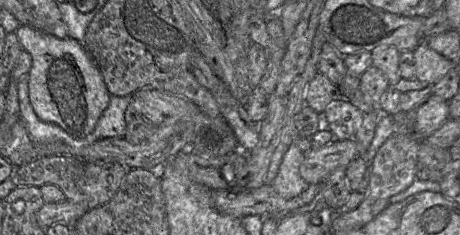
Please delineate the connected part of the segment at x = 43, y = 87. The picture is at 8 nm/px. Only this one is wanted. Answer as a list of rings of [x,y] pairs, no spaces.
[[[25,25],[18,27],[16,35],[23,50],[32,57],[28,74],[29,98],[38,118],[58,125],[74,139],[87,137],[108,107],[110,93],[84,45],[69,37],[59,39]]]

